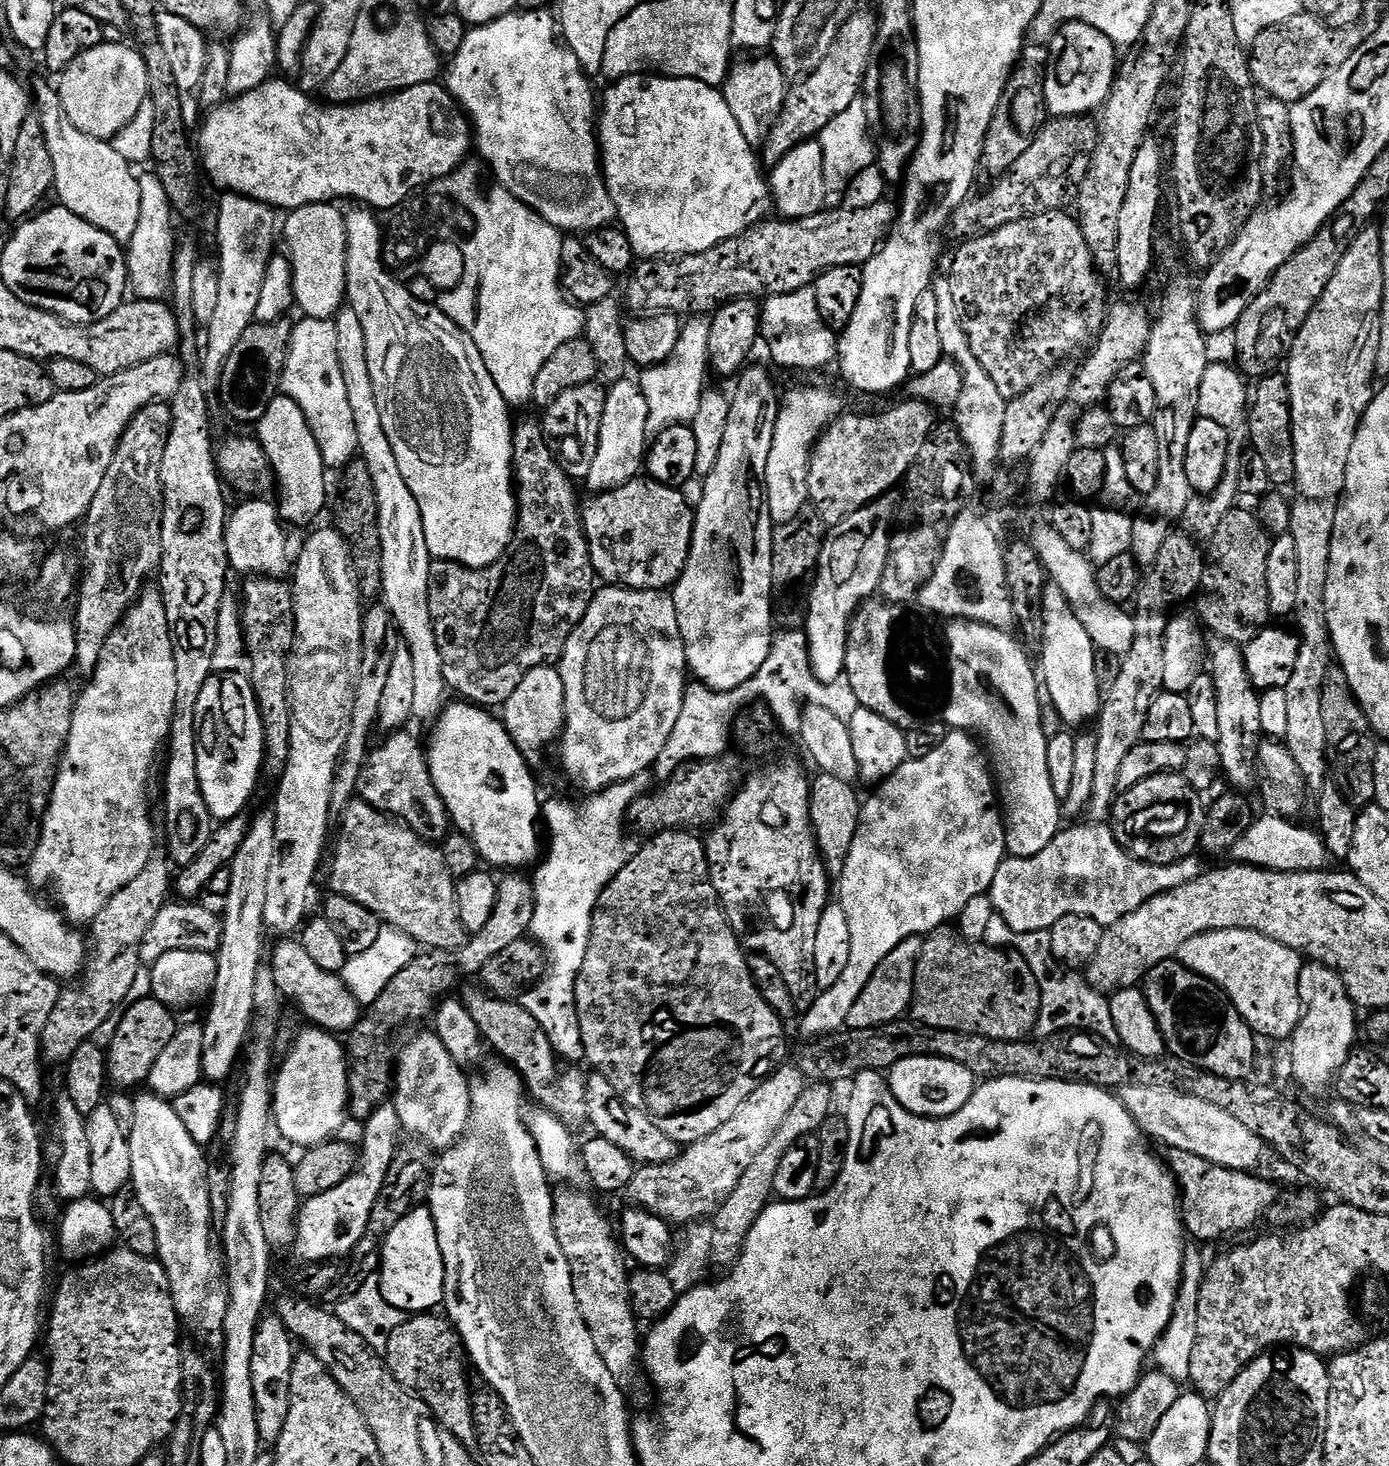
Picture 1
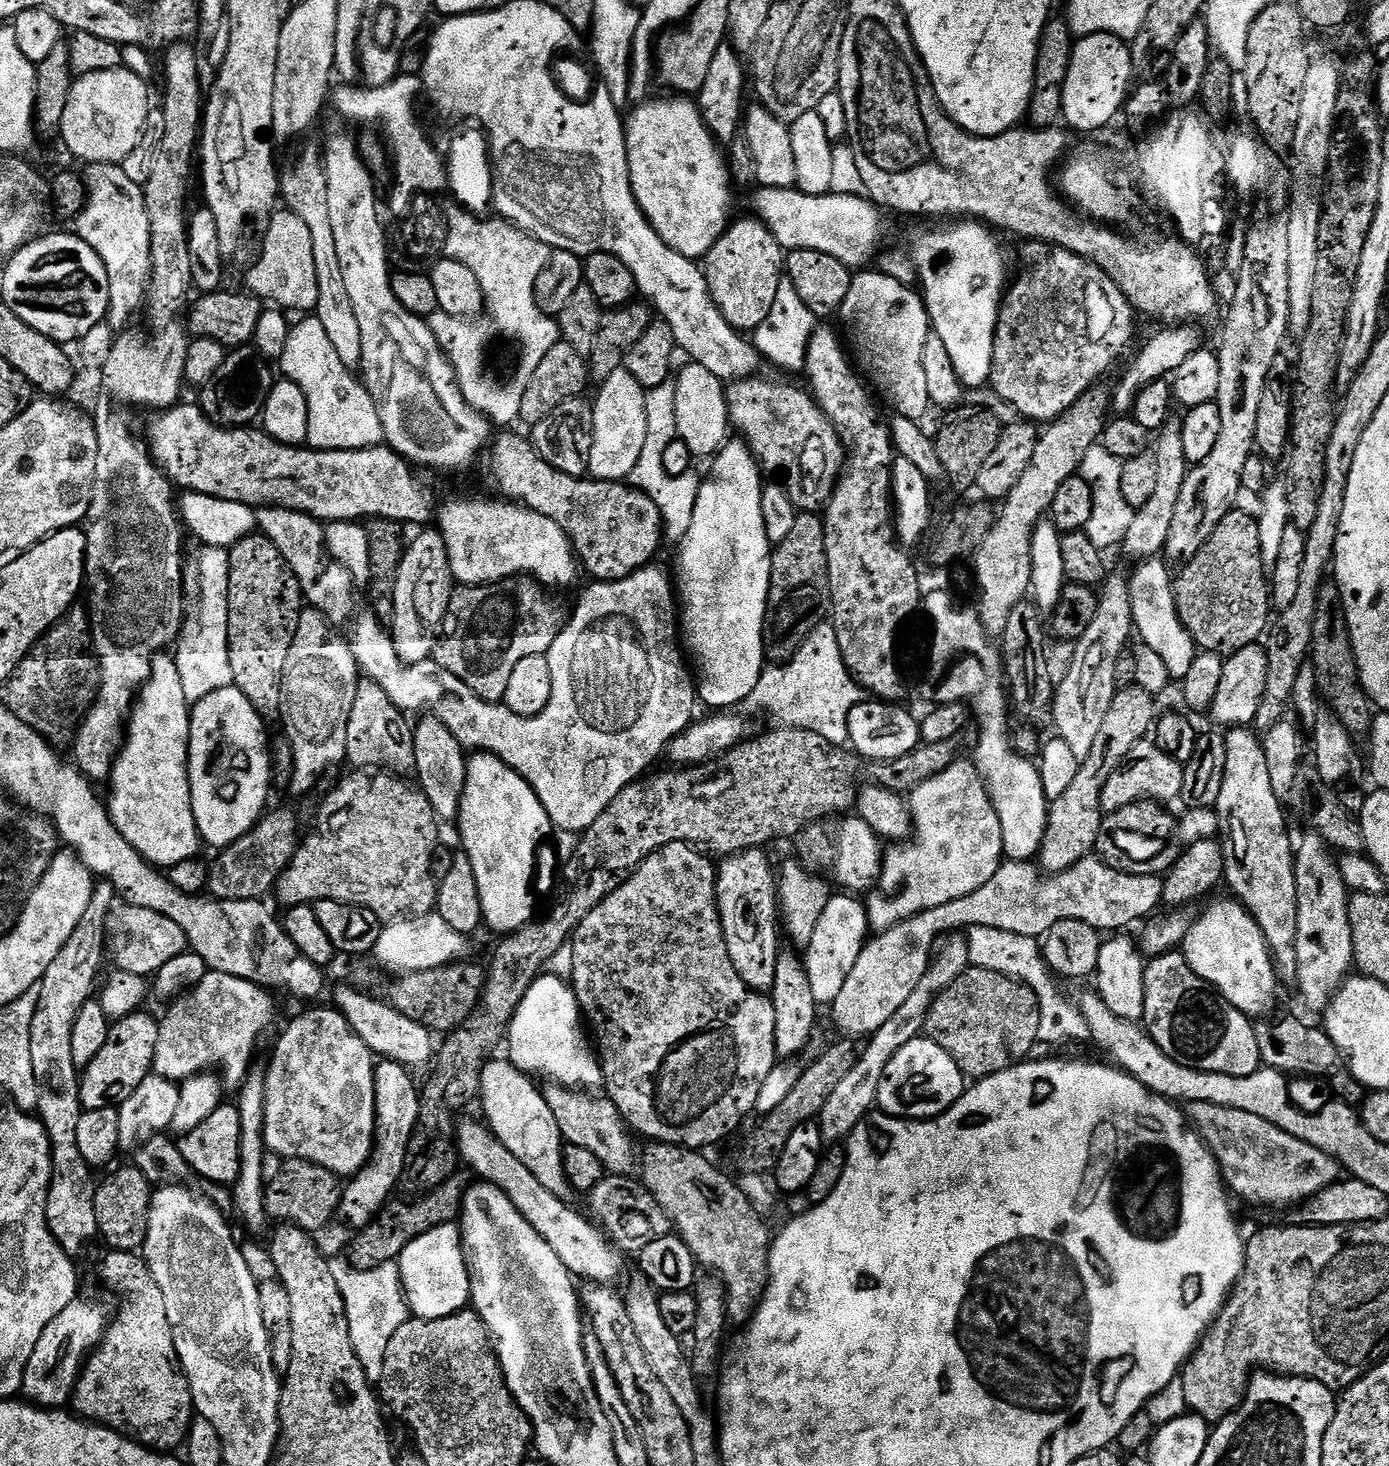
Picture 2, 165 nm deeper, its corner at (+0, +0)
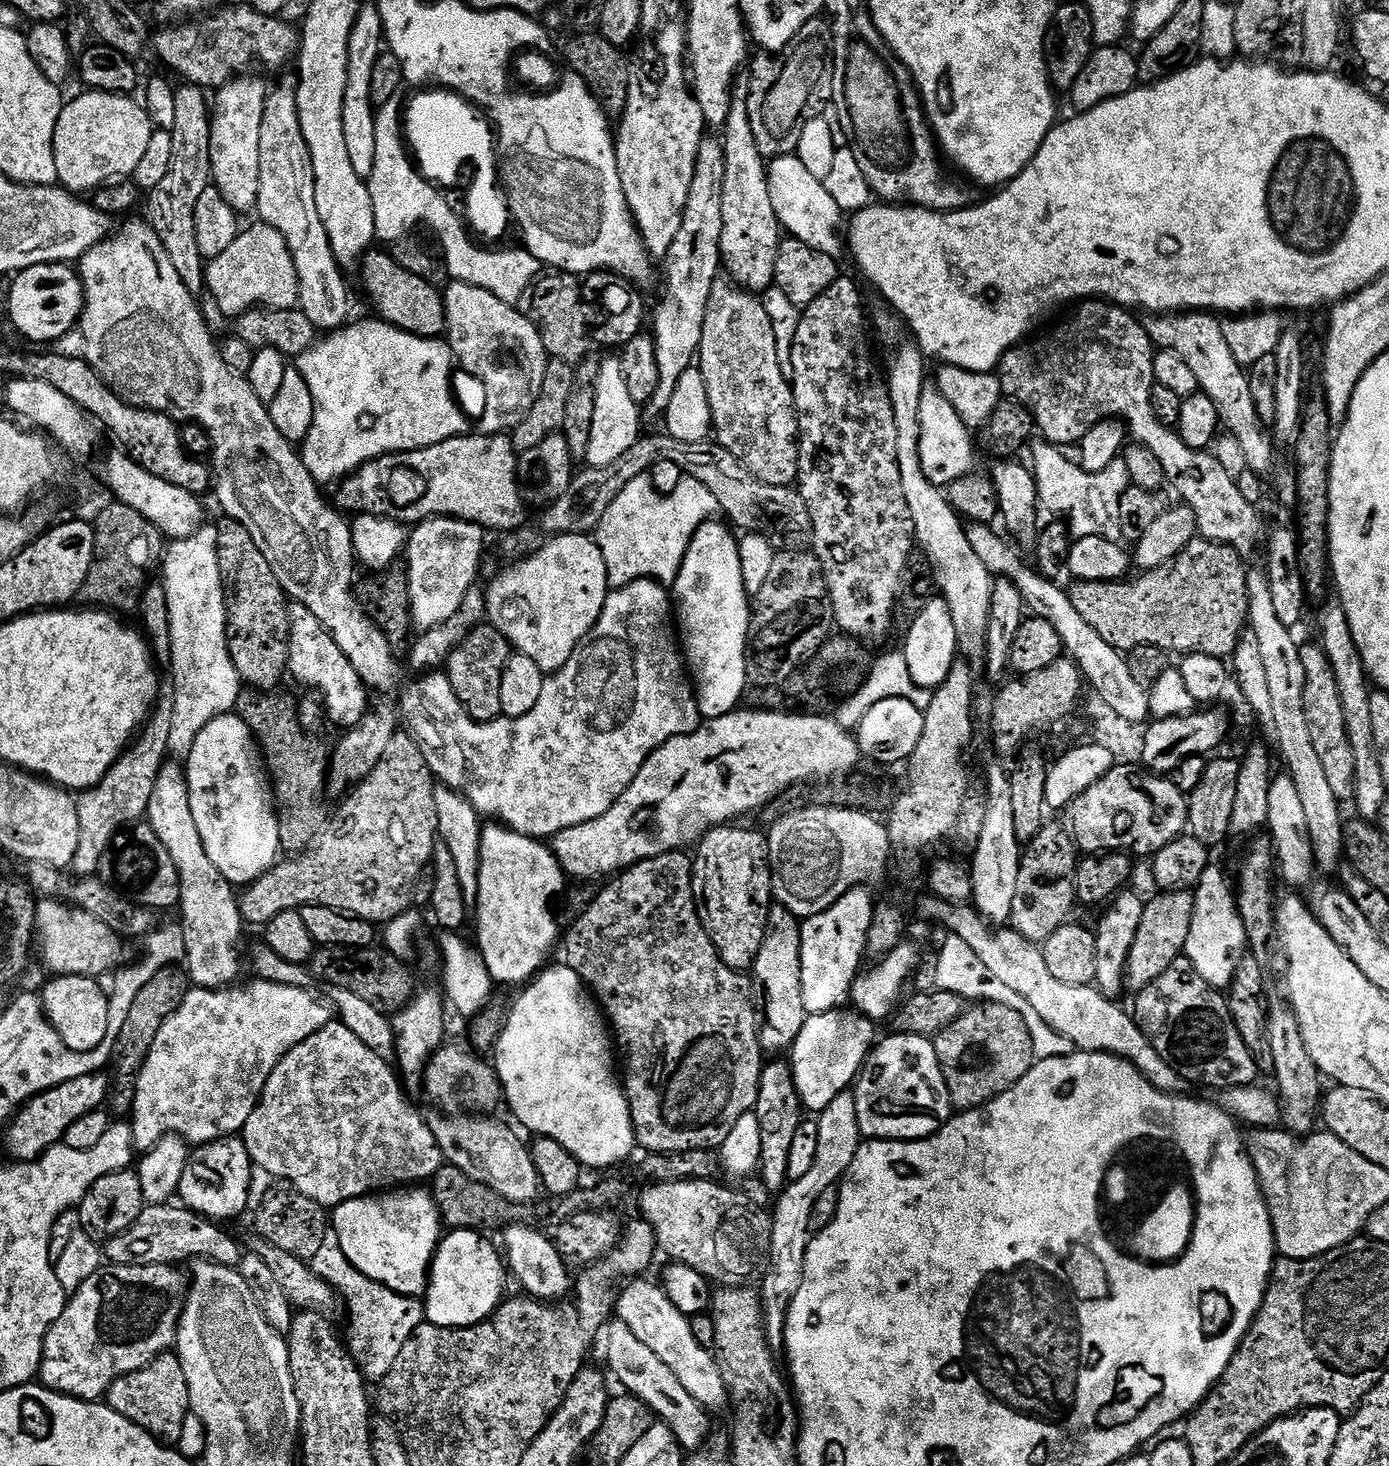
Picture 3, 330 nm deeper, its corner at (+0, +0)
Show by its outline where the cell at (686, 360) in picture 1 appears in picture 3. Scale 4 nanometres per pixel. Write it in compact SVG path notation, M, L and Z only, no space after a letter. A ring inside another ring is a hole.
M647 473L634 478L622 493L614 498L614 502L603 514L602 521L594 533L594 539L602 550L603 561L606 562L609 587L615 590L629 585L632 581L644 579L657 580L666 586L673 585L694 534L701 525L713 519L718 511L714 494L711 494L710 490L697 479L685 477L676 493L663 495L653 486Z

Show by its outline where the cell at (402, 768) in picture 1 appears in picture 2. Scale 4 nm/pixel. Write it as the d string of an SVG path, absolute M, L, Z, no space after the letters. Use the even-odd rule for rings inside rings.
M367 678L361 679L360 685L358 686L358 694L354 698L354 710L350 714L350 726L346 726L346 760L351 767L356 770L384 770L387 769L392 774L408 774L415 769L416 759L414 758L414 728L410 723L408 725L409 717L405 713L400 711L398 706L394 706L394 702L390 702L390 698L386 694L386 690L382 690L382 686L378 686L374 681Z

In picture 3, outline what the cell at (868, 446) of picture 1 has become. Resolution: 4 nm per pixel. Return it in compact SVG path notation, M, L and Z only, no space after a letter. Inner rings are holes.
M717 278L710 290L710 302L706 306L698 367L706 383L717 443L729 450L734 458L738 458L762 482L776 487L795 485L800 461L800 423L796 421L792 385L784 379L782 367L779 366L774 329L766 314L763 299L757 293L733 284L731 279Z

